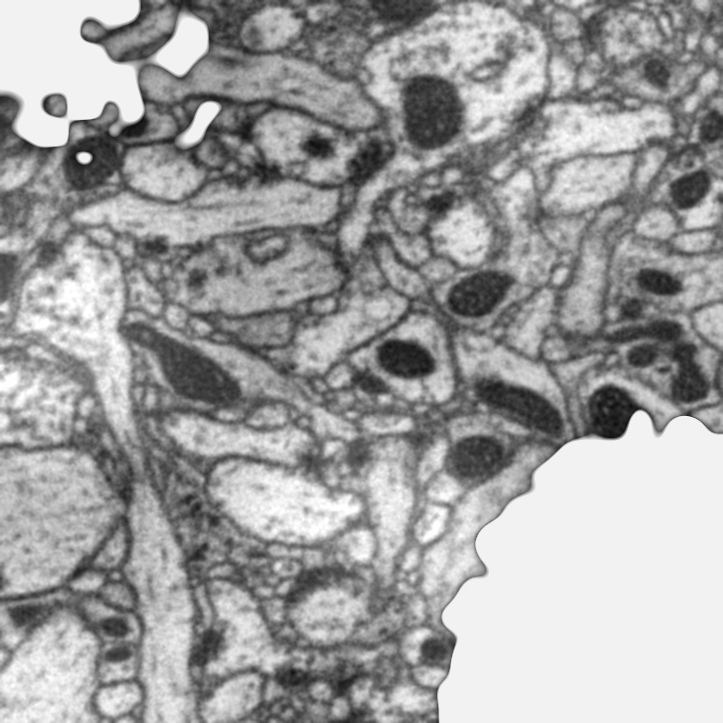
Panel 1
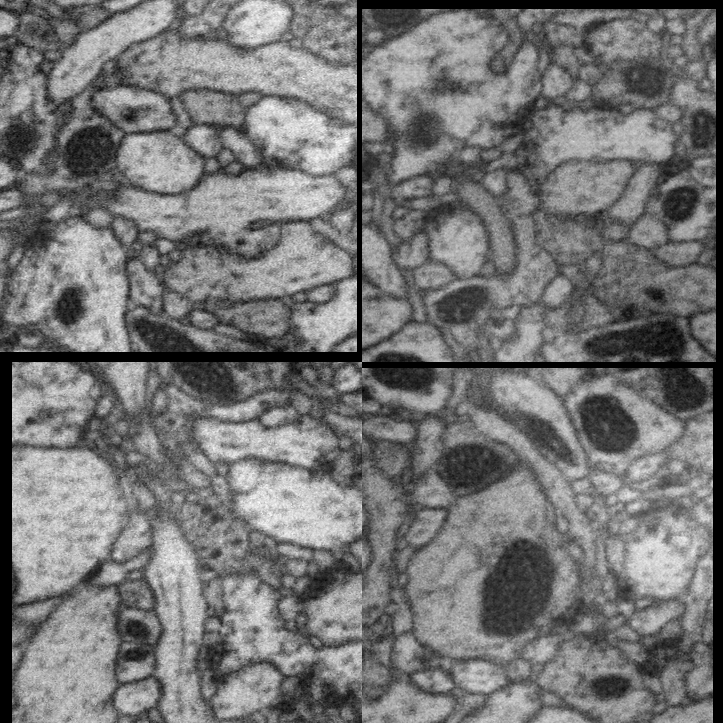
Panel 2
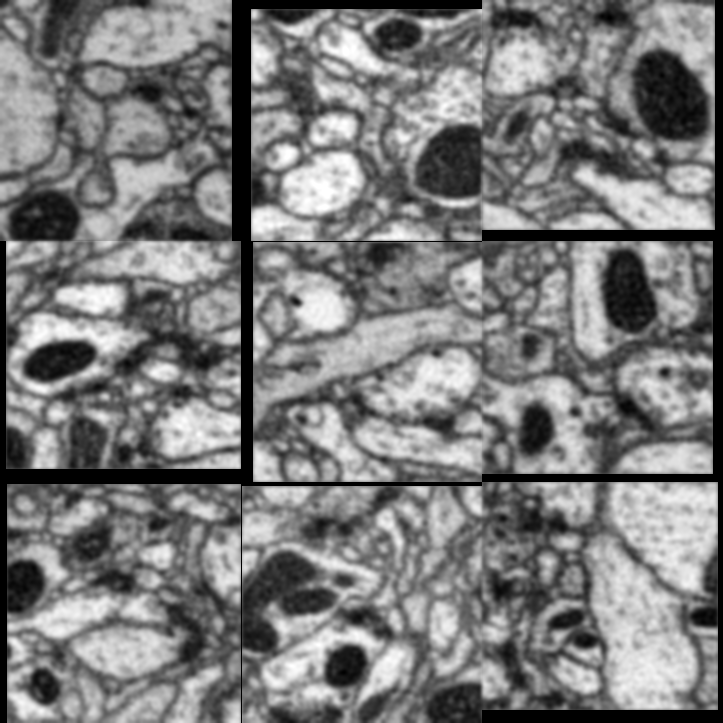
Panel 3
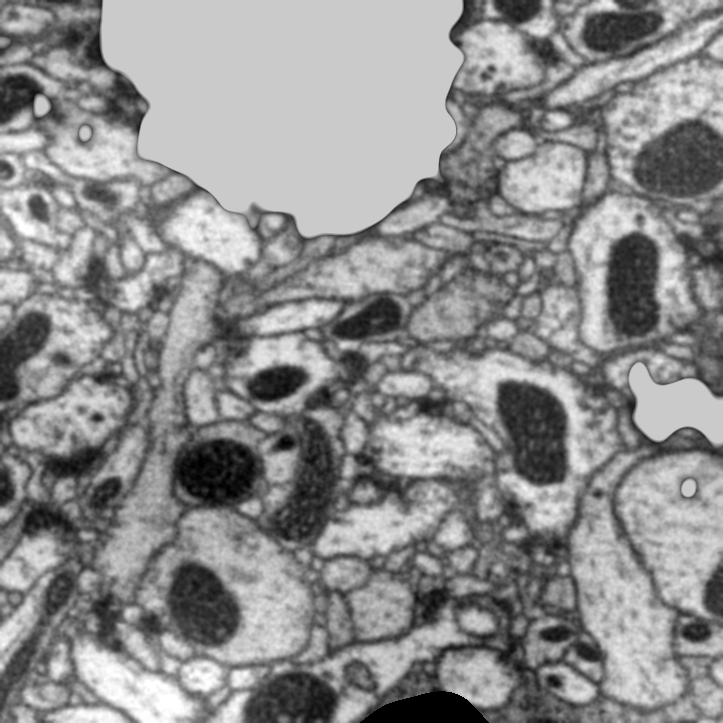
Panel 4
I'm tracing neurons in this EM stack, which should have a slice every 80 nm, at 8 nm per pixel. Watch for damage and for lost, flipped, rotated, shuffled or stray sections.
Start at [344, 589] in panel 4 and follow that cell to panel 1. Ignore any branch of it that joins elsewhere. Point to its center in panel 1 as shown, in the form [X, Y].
[359, 543]

